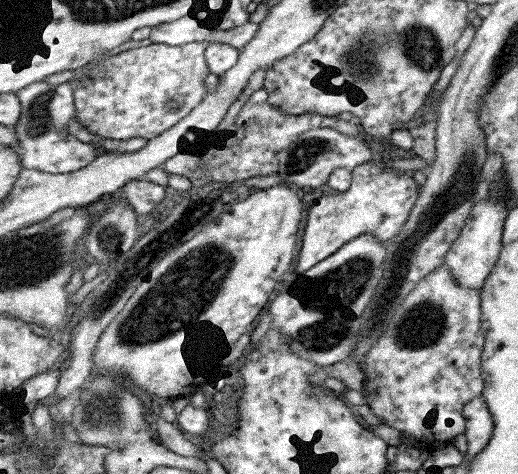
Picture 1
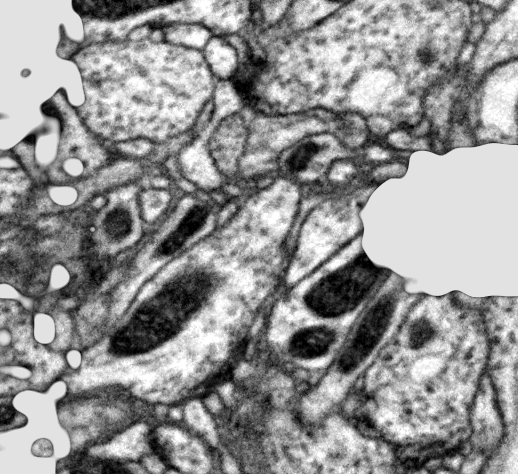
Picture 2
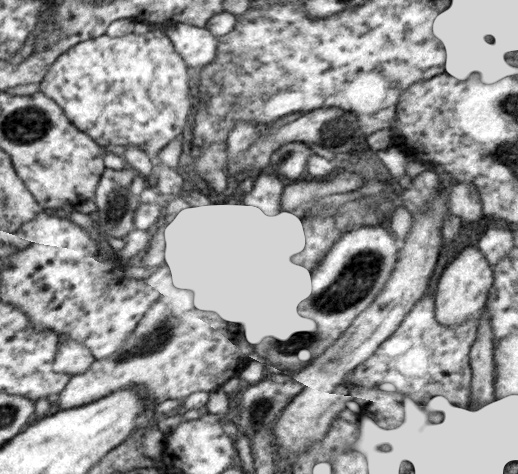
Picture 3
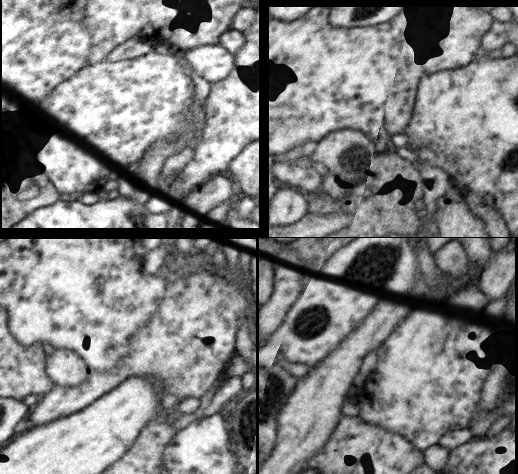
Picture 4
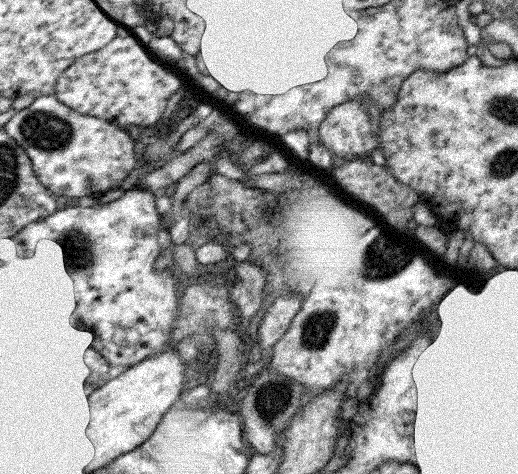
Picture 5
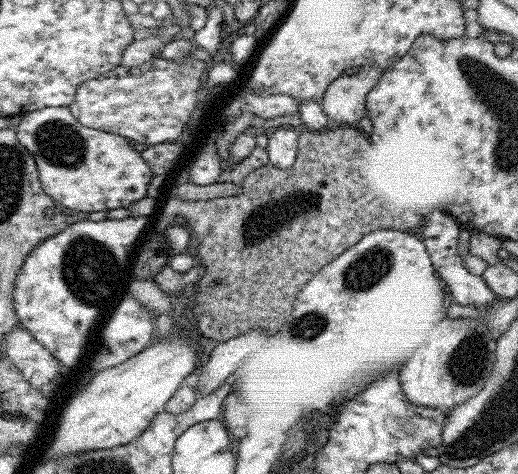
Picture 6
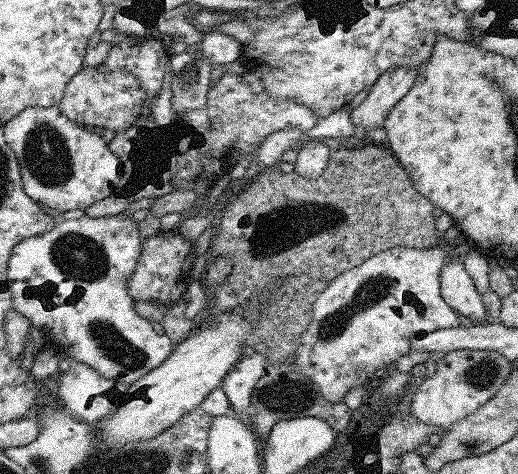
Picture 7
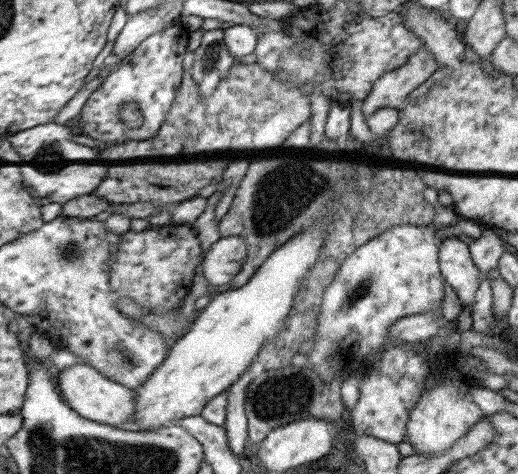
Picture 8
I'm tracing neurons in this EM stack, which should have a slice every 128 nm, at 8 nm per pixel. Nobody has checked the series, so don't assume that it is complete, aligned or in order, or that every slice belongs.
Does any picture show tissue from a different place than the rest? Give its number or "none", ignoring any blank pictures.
none

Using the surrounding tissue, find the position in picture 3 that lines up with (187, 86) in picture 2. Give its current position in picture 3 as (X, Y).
(164, 84)

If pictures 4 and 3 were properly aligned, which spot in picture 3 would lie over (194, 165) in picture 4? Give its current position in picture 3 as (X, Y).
(184, 157)

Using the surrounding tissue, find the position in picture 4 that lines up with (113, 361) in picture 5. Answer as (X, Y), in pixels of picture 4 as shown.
(103, 376)

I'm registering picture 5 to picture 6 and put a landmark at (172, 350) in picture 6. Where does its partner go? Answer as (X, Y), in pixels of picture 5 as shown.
(196, 348)

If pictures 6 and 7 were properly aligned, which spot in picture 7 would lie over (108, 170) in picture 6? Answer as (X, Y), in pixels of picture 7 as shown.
(86, 170)

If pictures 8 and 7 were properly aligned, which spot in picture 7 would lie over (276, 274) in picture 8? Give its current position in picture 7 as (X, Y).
(272, 293)

